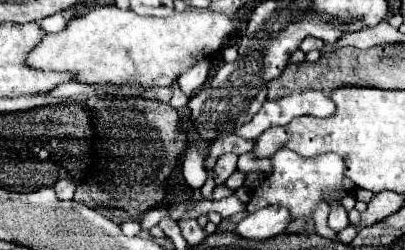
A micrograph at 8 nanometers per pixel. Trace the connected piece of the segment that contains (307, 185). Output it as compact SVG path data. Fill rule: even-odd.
M278 150L272 158L274 172L264 178L264 182L252 192L252 200L248 202L246 210L256 212L262 206L272 206L272 204L282 204L292 212L292 218L306 218L306 234L314 232L314 222L312 222L312 212L318 202L322 202L324 194L330 196L342 196L340 186L344 180L344 160L338 158L336 154L320 154L312 158L298 156L292 150Z

